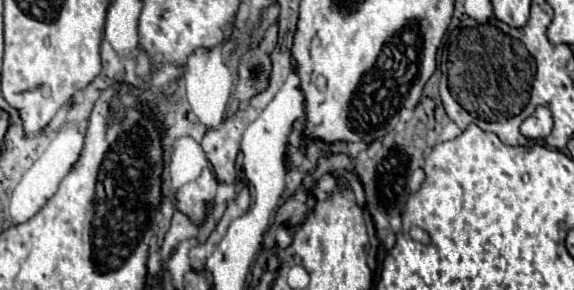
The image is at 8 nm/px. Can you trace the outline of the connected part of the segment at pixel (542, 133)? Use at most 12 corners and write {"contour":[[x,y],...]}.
{"contour":[[539,106],[523,124],[529,140],[545,140],[553,118],[549,108]]}

